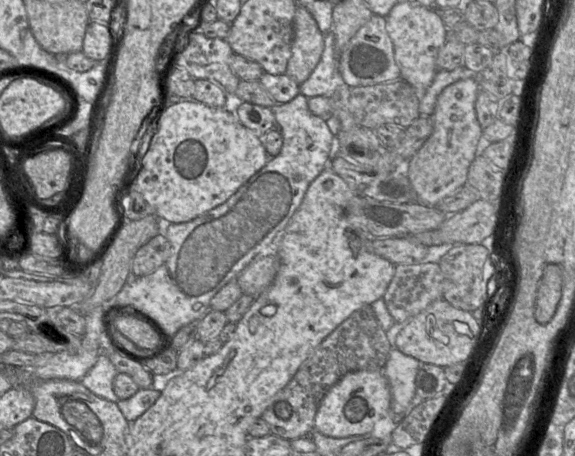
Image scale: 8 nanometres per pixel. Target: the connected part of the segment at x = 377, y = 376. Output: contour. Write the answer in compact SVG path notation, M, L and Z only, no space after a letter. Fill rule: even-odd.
M382 370L349 372L322 398L315 415L314 429L333 438L368 434L379 419L389 415L390 402L390 385Z

